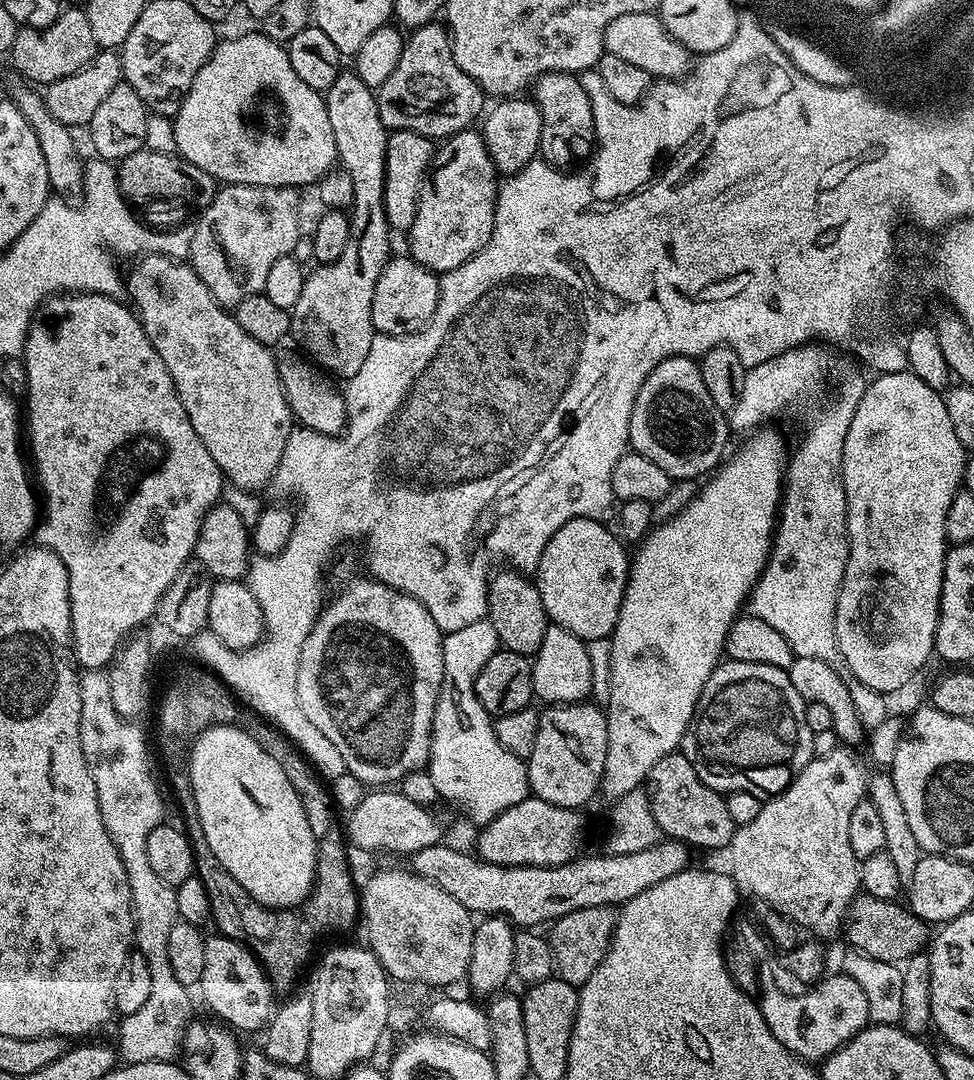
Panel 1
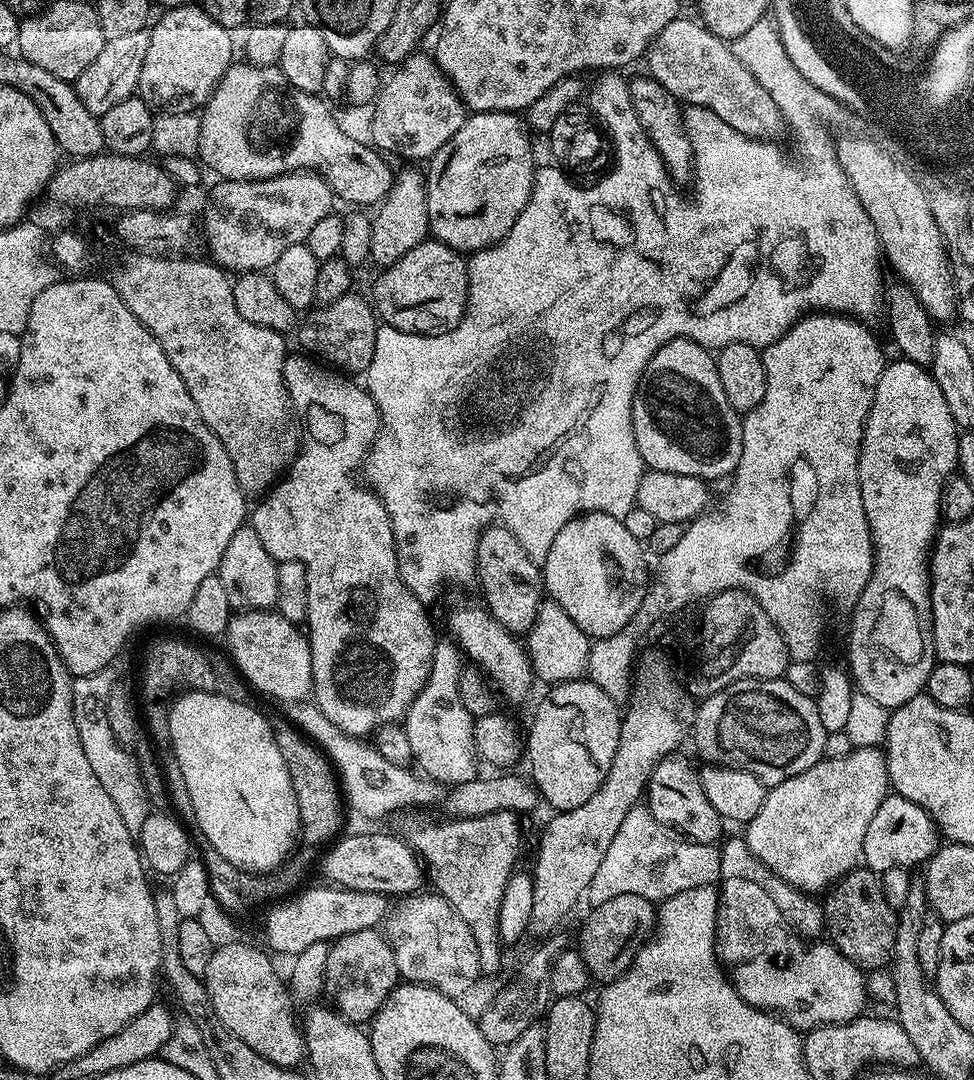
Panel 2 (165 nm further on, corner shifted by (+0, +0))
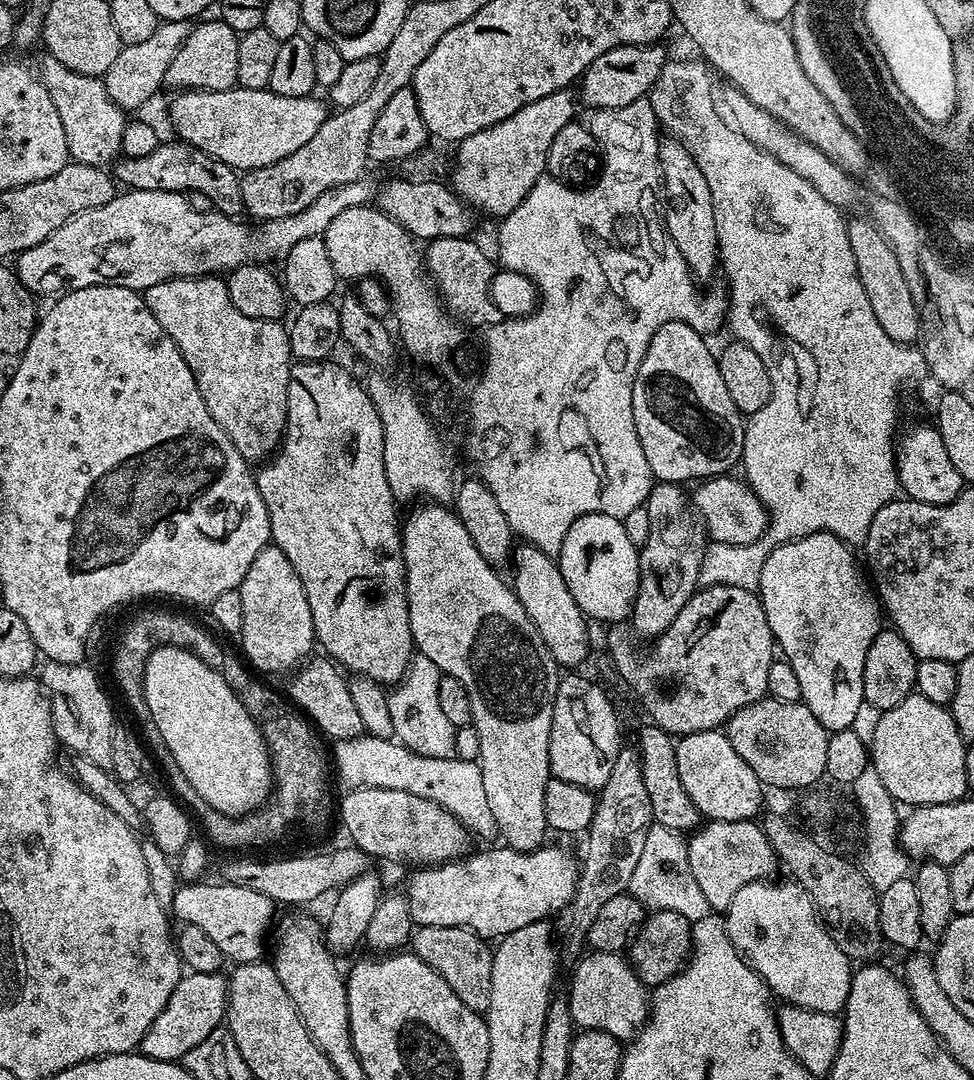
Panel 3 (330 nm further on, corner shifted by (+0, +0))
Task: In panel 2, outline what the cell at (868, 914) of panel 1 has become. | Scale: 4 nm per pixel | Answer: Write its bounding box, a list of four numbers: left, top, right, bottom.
[823,866,897,972]

